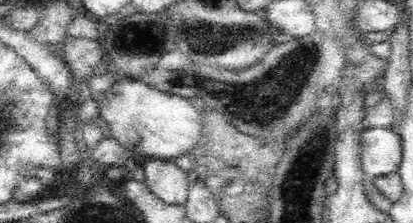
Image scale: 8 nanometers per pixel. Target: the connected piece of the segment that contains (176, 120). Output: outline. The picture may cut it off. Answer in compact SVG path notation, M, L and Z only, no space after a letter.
M119 78L97 102L100 117L125 149L149 159L175 159L187 155L202 131L202 117L189 98L161 93L139 79Z

